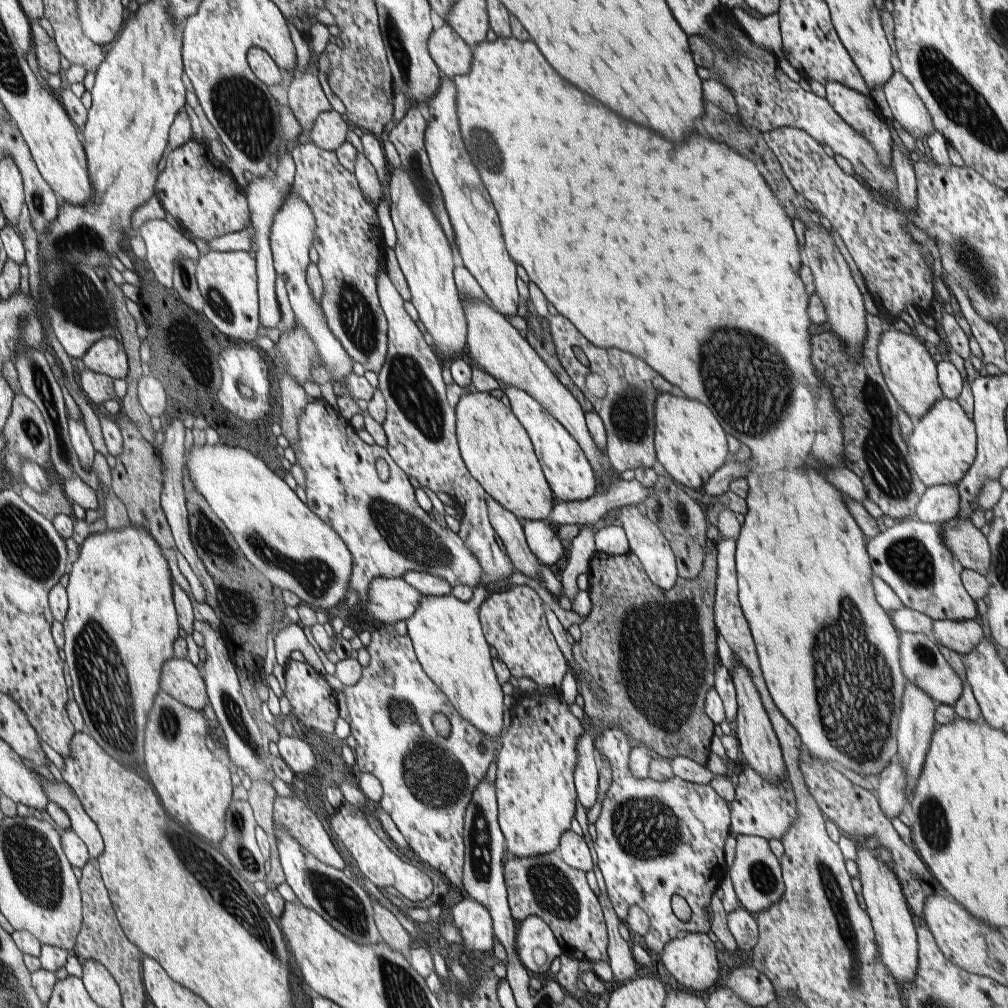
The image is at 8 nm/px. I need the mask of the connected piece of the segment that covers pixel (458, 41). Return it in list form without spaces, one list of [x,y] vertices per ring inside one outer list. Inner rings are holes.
[[[448,25],[430,34],[430,56],[437,61],[442,74],[450,77],[468,74],[472,64],[472,49]]]

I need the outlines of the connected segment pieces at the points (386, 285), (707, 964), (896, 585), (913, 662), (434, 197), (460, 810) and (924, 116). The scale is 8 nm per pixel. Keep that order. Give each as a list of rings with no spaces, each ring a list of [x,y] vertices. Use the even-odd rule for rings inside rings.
[[[384,268],[378,270],[377,284],[381,307],[388,317],[388,352],[385,364],[377,374],[378,389],[387,406],[387,415],[381,424],[387,436],[386,447],[390,456],[410,478],[417,480],[420,487],[427,486],[435,493],[446,492],[464,510],[466,521],[462,524],[460,534],[483,568],[479,584],[509,582],[514,568],[507,552],[496,542],[487,507],[489,494],[460,458],[461,449],[456,442],[457,432],[454,432],[457,412],[446,399],[446,384],[439,356],[424,341],[425,336],[404,309],[404,300]]]
[[[689,933],[667,944],[661,959],[666,970],[688,990],[710,990],[718,980],[716,946],[707,934]]]
[[[918,518],[898,520],[891,528],[885,528],[878,536],[868,539],[867,551],[873,574],[879,576],[892,588],[904,606],[927,614],[934,621],[979,619],[976,601],[969,595],[961,581],[961,574],[964,570],[962,563],[946,546],[943,528],[938,523],[923,523]]]
[[[899,631],[901,644],[901,666],[906,681],[912,681],[922,687],[938,703],[955,705],[963,691],[963,682],[959,674],[948,664],[940,653],[934,638],[922,633]]]
[[[410,108],[406,111],[406,114],[397,122],[395,129],[393,129],[388,140],[394,144],[398,151],[402,170],[406,169],[406,172],[410,174],[410,178],[414,181],[414,184],[418,187],[418,192],[425,197],[426,204],[433,208],[434,216],[438,217],[438,222],[442,225],[442,230],[449,237],[450,244],[453,245],[454,260],[457,264],[462,265],[462,258],[458,253],[458,246],[456,245],[456,238],[453,230],[453,224],[449,217],[449,212],[446,210],[445,198],[442,196],[441,188],[438,186],[437,178],[433,174],[432,165],[429,161],[428,149],[425,146],[425,132],[429,128],[429,122],[424,115],[423,108]]]
[[[382,625],[371,636],[371,642],[366,647],[371,658],[369,666],[363,667],[362,678],[355,685],[344,686],[352,718],[349,724],[351,734],[357,740],[354,751],[356,770],[370,772],[381,782],[383,796],[379,801],[380,808],[390,815],[407,840],[412,857],[438,870],[450,886],[461,888],[464,883],[466,809],[474,789],[486,776],[486,770],[496,756],[494,739],[480,732],[454,708],[446,693],[422,668],[408,634],[400,636],[394,626]],[[438,712],[450,720],[448,737],[442,737],[432,725],[432,716]]]
[[[893,71],[882,87],[894,118],[920,143],[935,131],[928,109],[902,71]]]

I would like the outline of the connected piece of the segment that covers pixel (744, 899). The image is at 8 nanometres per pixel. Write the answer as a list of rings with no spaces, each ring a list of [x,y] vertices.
[[[756,835],[737,837],[736,856],[730,868],[730,878],[739,904],[754,914],[778,902],[785,891],[779,858],[772,852],[769,842]]]

